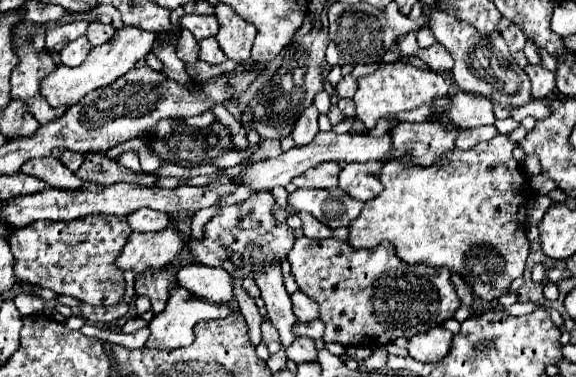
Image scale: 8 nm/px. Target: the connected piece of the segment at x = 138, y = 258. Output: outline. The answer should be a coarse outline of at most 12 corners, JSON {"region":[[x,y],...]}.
{"region":[[172,225],[132,233],[116,259],[140,277],[176,259],[182,239]]}

